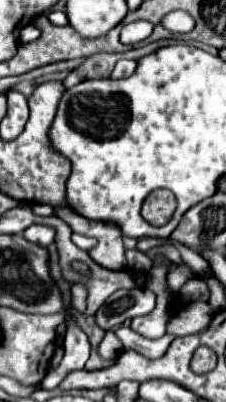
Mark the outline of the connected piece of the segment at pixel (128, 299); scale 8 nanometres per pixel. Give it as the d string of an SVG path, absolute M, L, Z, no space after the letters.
M149 288L117 290L113 292L95 314L95 322L103 330L115 330L127 318L145 316L157 304L157 296Z

